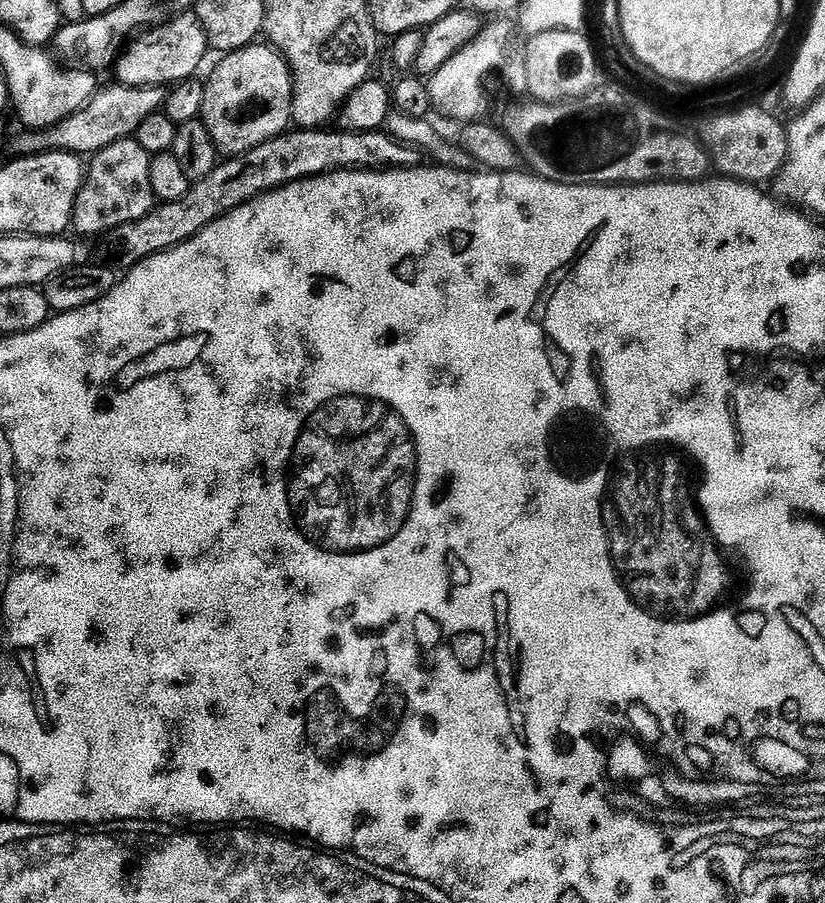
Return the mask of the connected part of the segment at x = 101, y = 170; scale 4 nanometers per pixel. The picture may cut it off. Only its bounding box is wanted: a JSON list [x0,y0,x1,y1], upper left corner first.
[72,138,158,236]

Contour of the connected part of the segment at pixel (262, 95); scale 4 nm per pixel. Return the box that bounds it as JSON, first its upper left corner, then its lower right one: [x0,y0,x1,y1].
[202,42,293,158]

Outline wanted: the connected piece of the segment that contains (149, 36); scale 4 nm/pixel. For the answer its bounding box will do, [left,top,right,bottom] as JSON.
[114,18,209,88]

